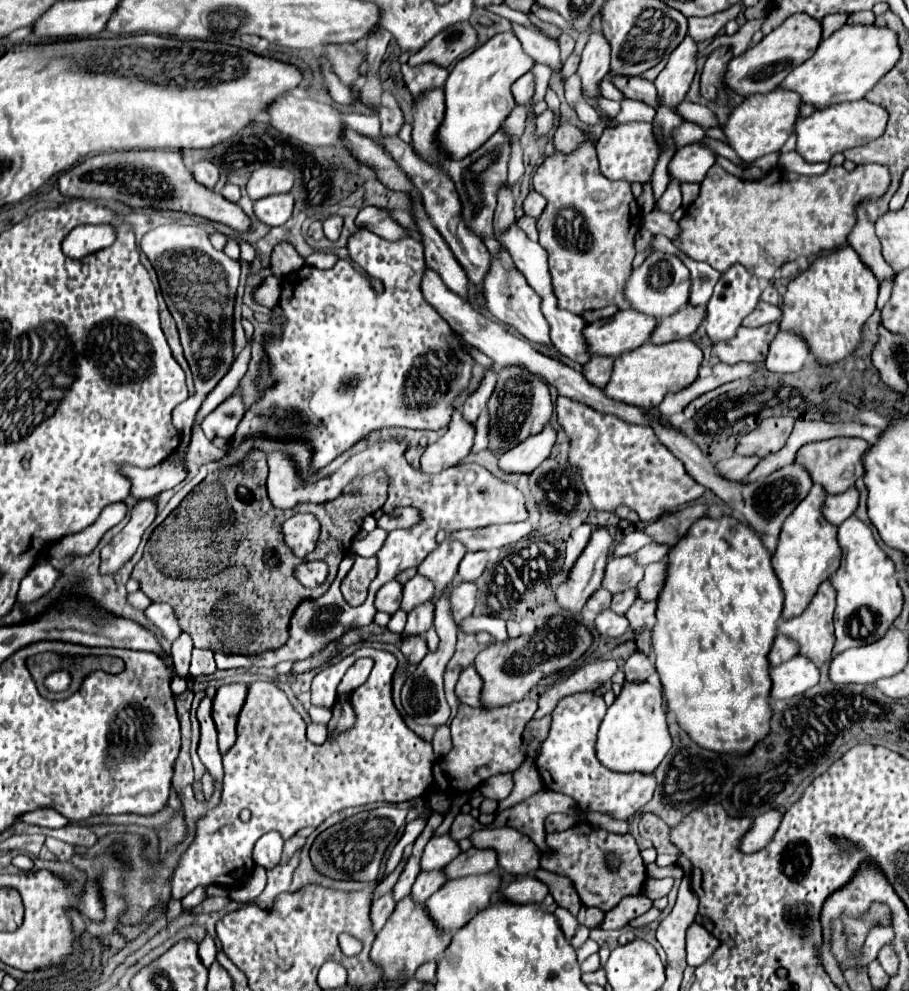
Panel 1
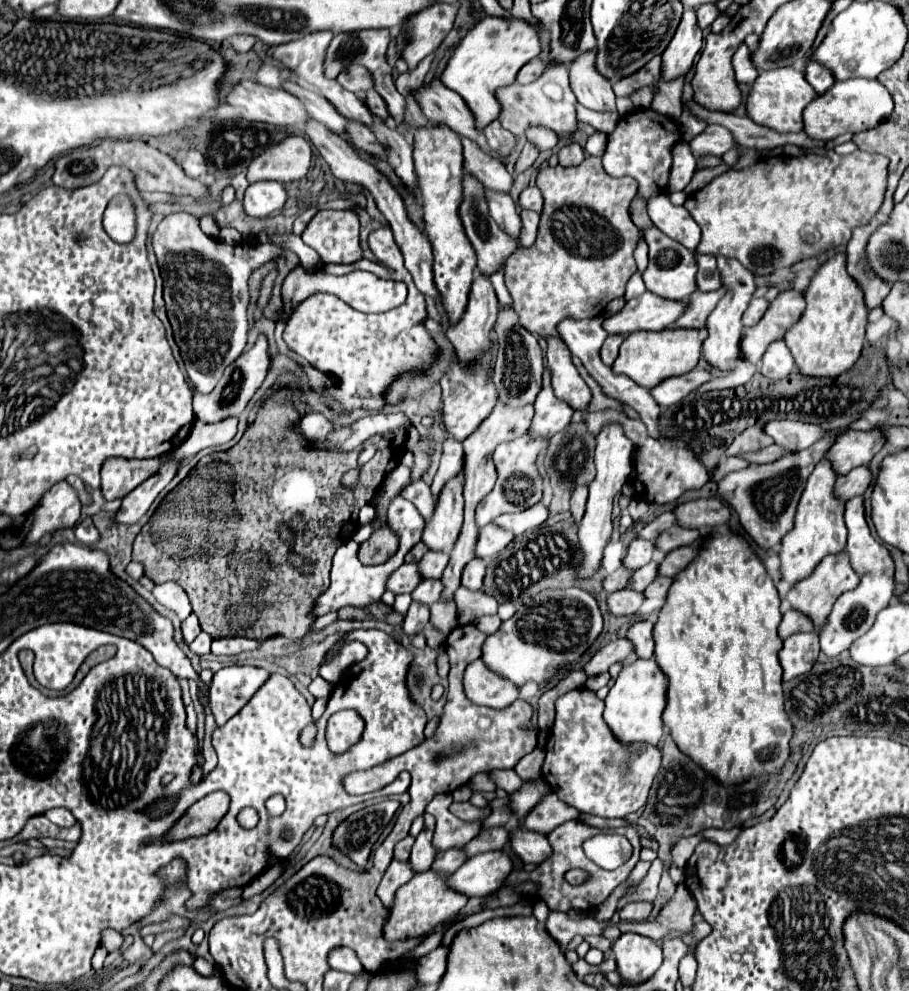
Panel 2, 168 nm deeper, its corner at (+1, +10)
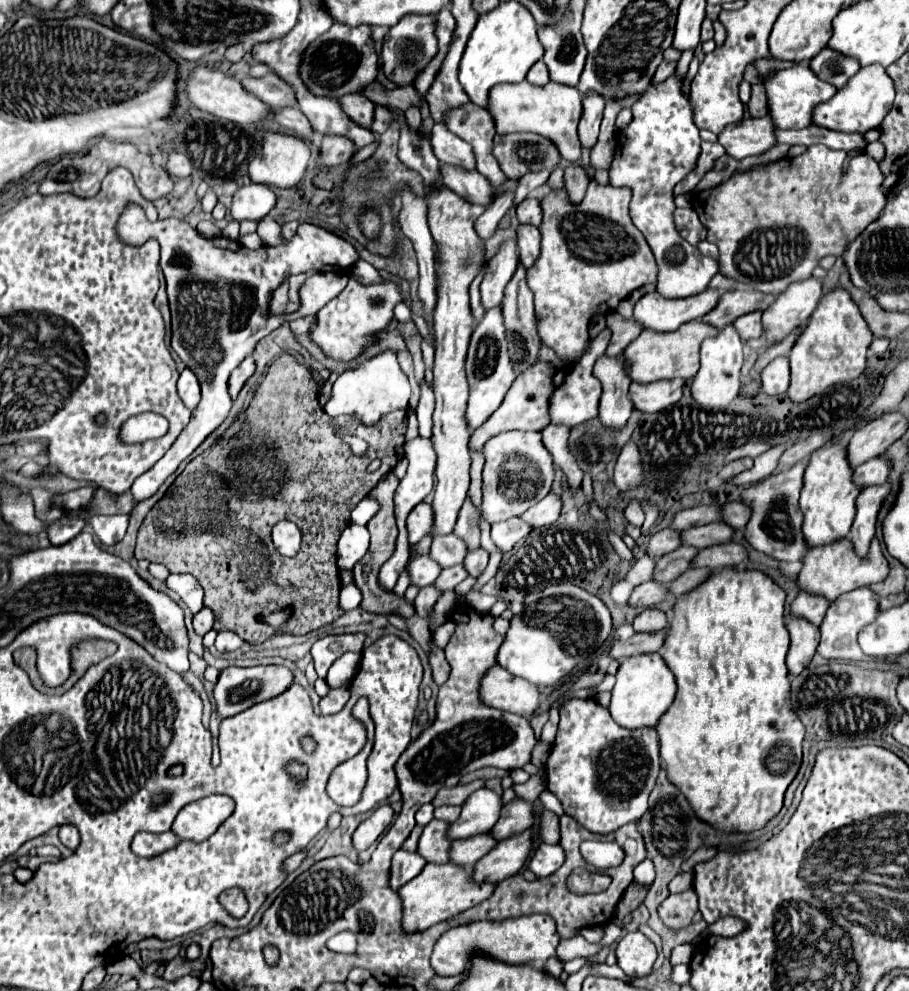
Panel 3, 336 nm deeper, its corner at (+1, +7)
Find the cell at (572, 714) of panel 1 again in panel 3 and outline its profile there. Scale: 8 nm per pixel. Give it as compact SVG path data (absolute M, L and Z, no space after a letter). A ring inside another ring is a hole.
M571 698L559 708L559 714L559 732L545 774L547 788L563 802L565 812L599 834L641 818L661 768L657 732L619 728L609 710L593 698Z

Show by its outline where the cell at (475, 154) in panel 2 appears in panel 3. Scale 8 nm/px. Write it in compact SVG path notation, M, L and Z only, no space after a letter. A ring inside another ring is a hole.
M443 124L433 126L431 144L441 164L459 166L463 170L475 170L475 156L473 156L471 146L459 140L455 134L451 134Z

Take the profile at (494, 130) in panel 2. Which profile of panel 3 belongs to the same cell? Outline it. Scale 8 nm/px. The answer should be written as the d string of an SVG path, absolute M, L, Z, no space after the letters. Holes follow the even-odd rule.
M523 132L523 134L497 134L493 140L493 154L499 160L507 178L521 178L529 170L553 170L561 156L551 140Z

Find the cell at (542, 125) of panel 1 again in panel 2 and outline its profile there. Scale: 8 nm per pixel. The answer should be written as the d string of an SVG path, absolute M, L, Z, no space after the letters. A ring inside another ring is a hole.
M527 143L525 147L523 147L523 151L521 151L521 155L519 155L519 159L517 159L517 163L515 163L515 171L517 173L523 173L525 169L529 169L533 163L535 163L535 159L537 159L537 149L535 149L535 145L531 145L531 143Z

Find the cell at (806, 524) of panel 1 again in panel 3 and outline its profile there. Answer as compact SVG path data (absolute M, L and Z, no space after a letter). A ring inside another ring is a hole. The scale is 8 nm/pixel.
M839 440L839 444L829 444L811 454L809 466L805 470L803 490L801 490L801 510L805 514L803 520L803 536L809 548L827 546L835 540L847 538L853 516L855 516L855 496L861 492L851 482L851 466L845 456L845 446L849 440Z

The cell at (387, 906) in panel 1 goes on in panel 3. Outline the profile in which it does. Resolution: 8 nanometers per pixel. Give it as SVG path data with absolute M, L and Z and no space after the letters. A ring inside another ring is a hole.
M397 850L391 864L391 880L389 886L393 890L399 890L403 884L407 884L411 878L415 878L427 862L417 852L403 852Z

